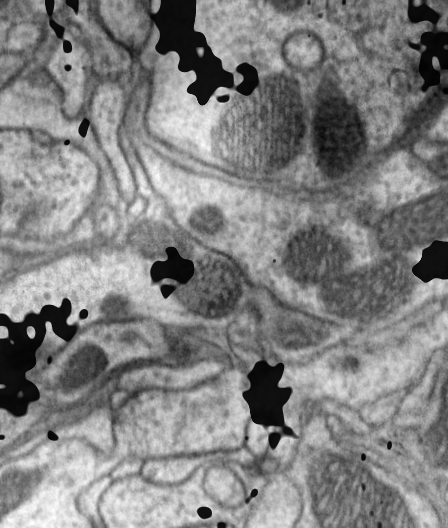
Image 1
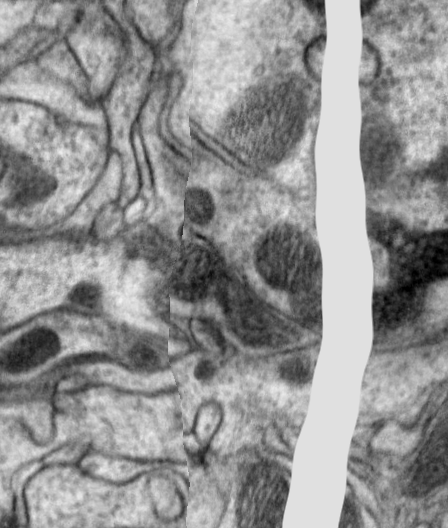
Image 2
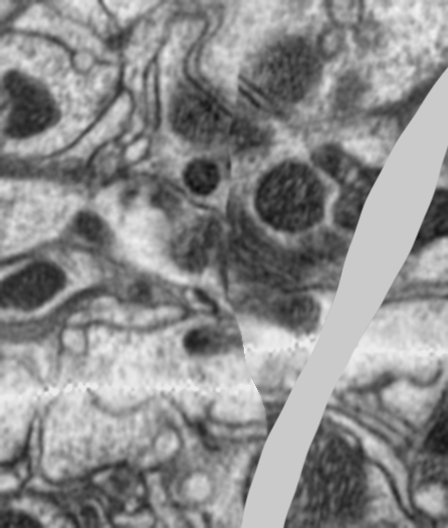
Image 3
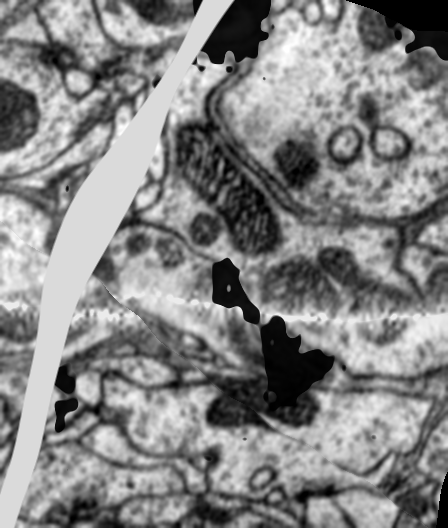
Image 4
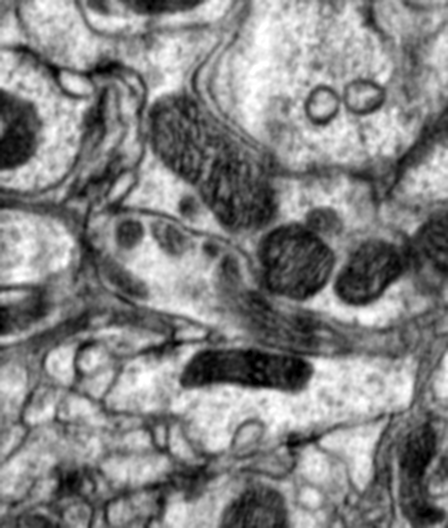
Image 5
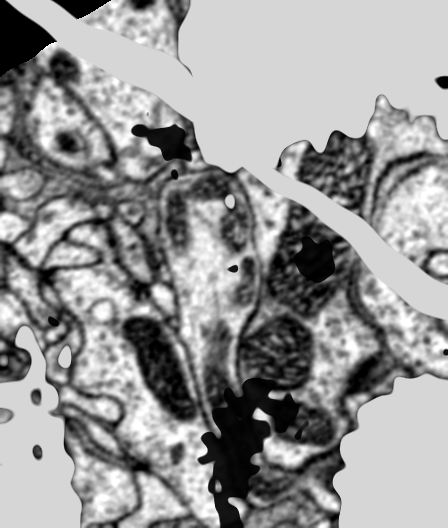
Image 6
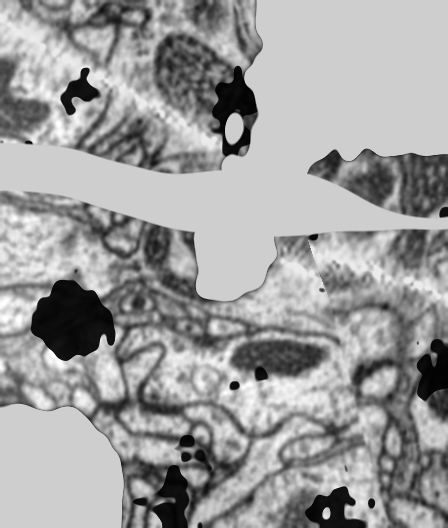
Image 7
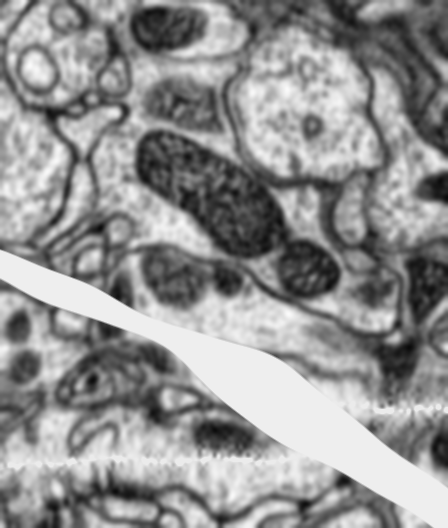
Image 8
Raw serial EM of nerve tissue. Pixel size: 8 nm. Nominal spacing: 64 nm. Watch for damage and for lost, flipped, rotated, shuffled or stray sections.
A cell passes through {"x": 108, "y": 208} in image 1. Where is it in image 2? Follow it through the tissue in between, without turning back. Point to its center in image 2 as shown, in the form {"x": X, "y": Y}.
{"x": 110, "y": 223}

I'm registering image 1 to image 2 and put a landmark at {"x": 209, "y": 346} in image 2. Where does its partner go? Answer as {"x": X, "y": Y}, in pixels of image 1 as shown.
{"x": 250, "y": 358}

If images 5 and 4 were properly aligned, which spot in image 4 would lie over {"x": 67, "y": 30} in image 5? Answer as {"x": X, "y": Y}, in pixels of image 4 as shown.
{"x": 81, "y": 31}

